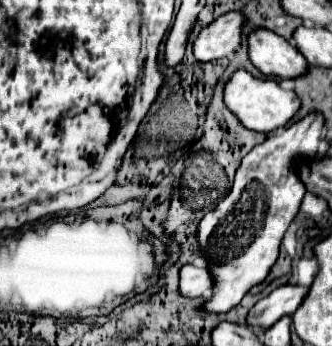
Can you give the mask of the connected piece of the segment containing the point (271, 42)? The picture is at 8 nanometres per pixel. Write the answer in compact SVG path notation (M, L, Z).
M257 29L249 33L249 59L265 75L297 77L309 69L305 57L281 35L269 29Z

